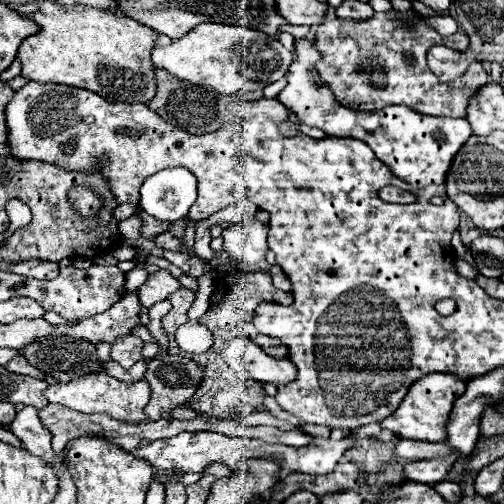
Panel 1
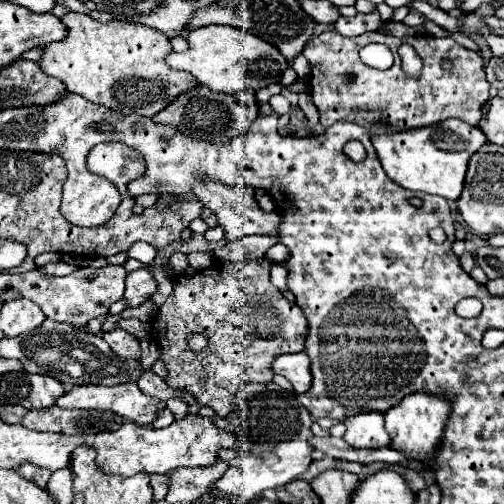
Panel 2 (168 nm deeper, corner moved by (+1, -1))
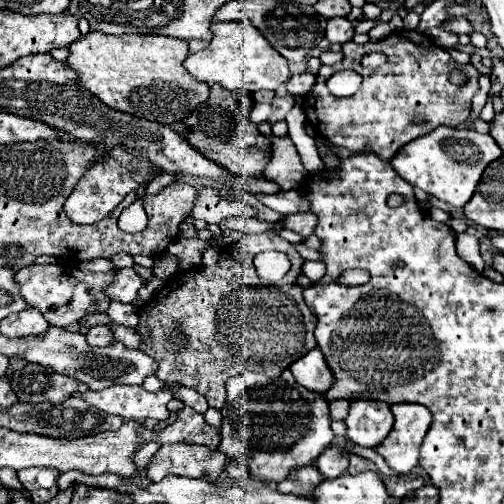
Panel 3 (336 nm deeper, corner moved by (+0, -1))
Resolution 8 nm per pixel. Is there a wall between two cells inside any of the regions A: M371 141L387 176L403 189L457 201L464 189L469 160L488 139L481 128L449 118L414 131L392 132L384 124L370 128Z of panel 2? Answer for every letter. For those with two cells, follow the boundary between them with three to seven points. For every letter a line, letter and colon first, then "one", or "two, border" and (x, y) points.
A: one

